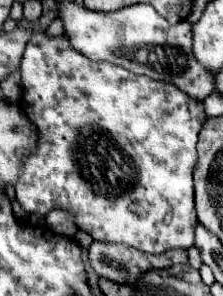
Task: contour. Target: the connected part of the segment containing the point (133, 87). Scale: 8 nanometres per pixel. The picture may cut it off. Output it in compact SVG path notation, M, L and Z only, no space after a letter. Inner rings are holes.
M34 34L30 38L30 44L26 46L26 52L23 53L20 62L20 74L22 86L24 86L23 109L26 116L30 120L34 120L40 138L38 138L38 150L34 154L28 156L26 164L24 164L24 176L20 178L20 182L16 184L16 198L20 202L20 206L26 212L40 212L40 214L48 214L54 208L64 208L72 214L74 222L78 224L80 230L92 234L94 240L104 240L104 242L120 242L126 246L132 246L136 250L142 250L146 254L162 254L168 252L172 248L184 248L188 250L190 246L194 246L194 228L198 224L196 220L196 212L194 212L194 182L192 182L192 170L194 164L198 160L196 156L196 142L198 142L198 132L202 128L202 124L206 122L206 114L204 114L204 104L202 100L190 100L190 96L186 96L182 90L174 88L174 84L166 84L160 80L150 80L146 76L138 76L132 74L120 66L114 66L110 62L92 62L86 60L82 54L78 54L76 50L70 48L66 36L56 36L56 38L48 38L46 34ZM52 158L66 158L70 162L74 162L76 172L52 172L46 166L46 160Z

